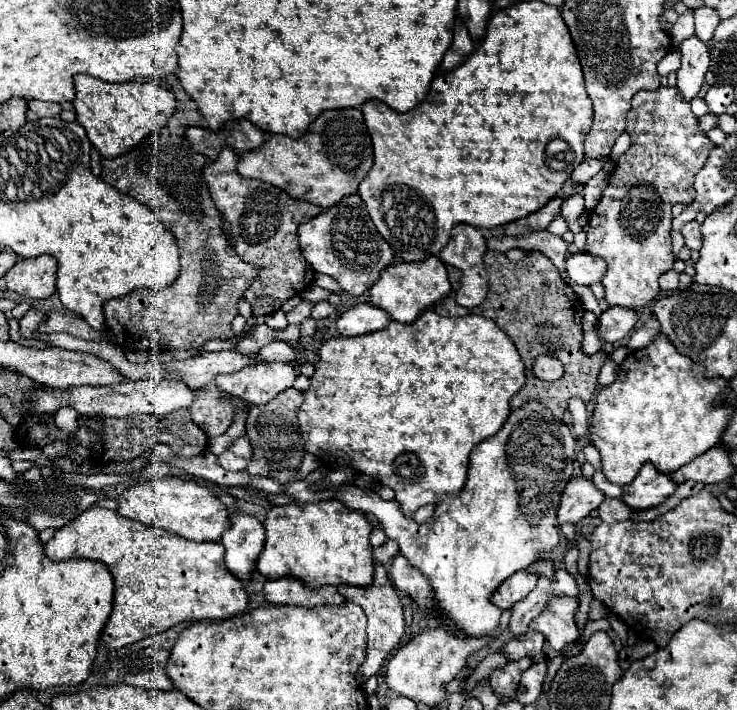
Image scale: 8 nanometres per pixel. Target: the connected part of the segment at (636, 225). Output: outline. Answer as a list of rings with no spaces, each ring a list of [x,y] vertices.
[[[660,87],[656,91],[638,91],[632,99],[632,109],[626,117],[626,133],[630,135],[632,145],[618,159],[602,199],[588,217],[590,231],[586,233],[584,253],[602,257],[608,263],[608,271],[602,277],[606,303],[610,307],[628,307],[636,311],[646,307],[660,295],[658,277],[670,271],[672,263],[676,261],[670,239],[672,207],[676,203],[690,205],[694,197],[694,175],[706,163],[706,157],[714,149],[714,143],[698,129],[698,119],[690,111],[690,103],[678,101],[678,93],[674,87]]]

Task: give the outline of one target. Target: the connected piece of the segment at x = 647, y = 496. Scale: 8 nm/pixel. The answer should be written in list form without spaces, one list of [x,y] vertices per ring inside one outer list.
[[[644,463],[632,483],[622,487],[622,501],[632,511],[652,509],[666,501],[674,493],[676,485],[670,481],[670,475],[658,473],[654,465]]]

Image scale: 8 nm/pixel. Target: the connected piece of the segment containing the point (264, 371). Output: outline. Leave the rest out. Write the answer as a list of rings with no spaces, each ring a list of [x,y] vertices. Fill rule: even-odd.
[[[258,363],[238,373],[218,375],[216,385],[250,405],[264,405],[284,389],[292,387],[294,379],[296,371],[290,363]]]

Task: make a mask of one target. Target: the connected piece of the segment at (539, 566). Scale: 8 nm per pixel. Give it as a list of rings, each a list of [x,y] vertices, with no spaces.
[[[538,559],[536,563],[532,563],[530,567],[526,567],[526,573],[534,573],[538,577],[552,577],[554,579],[554,563],[550,559]]]

